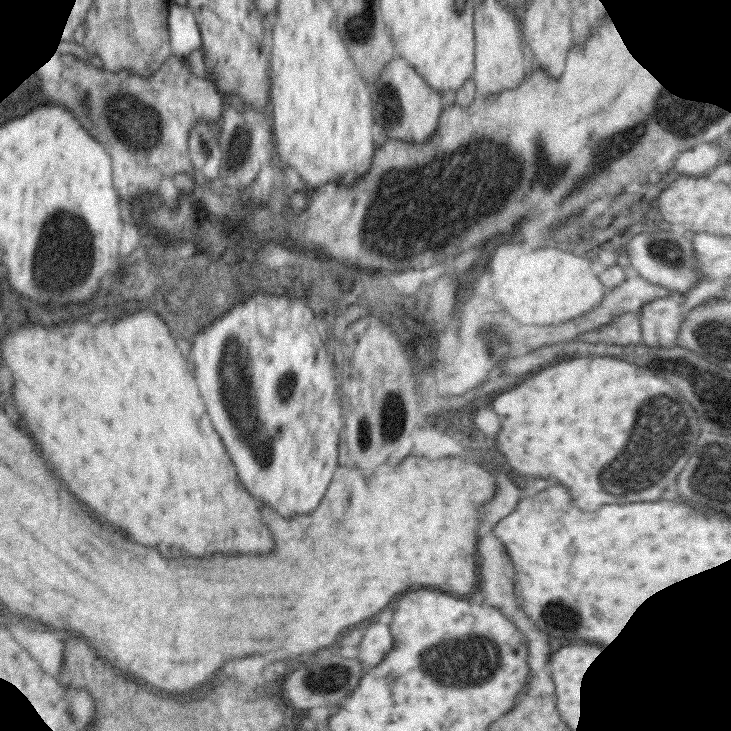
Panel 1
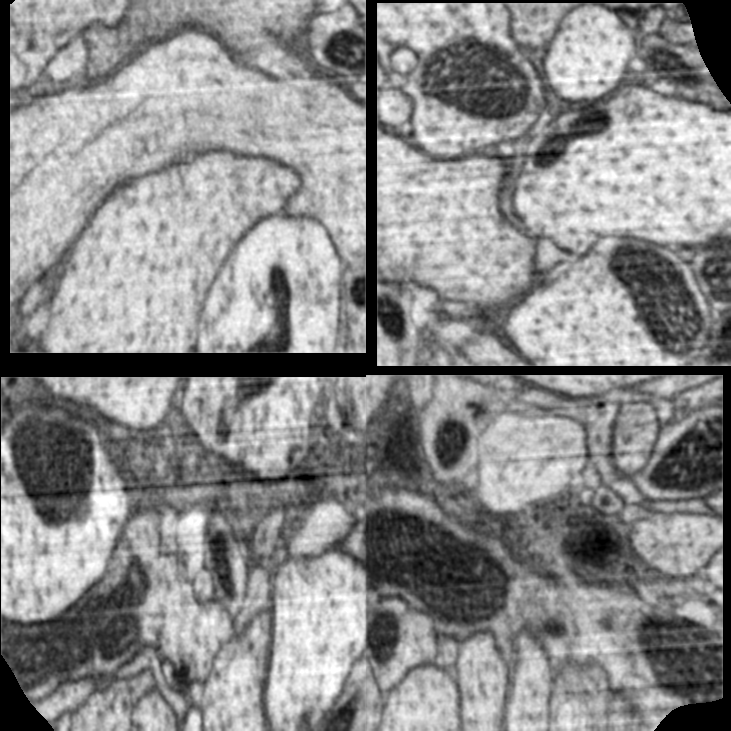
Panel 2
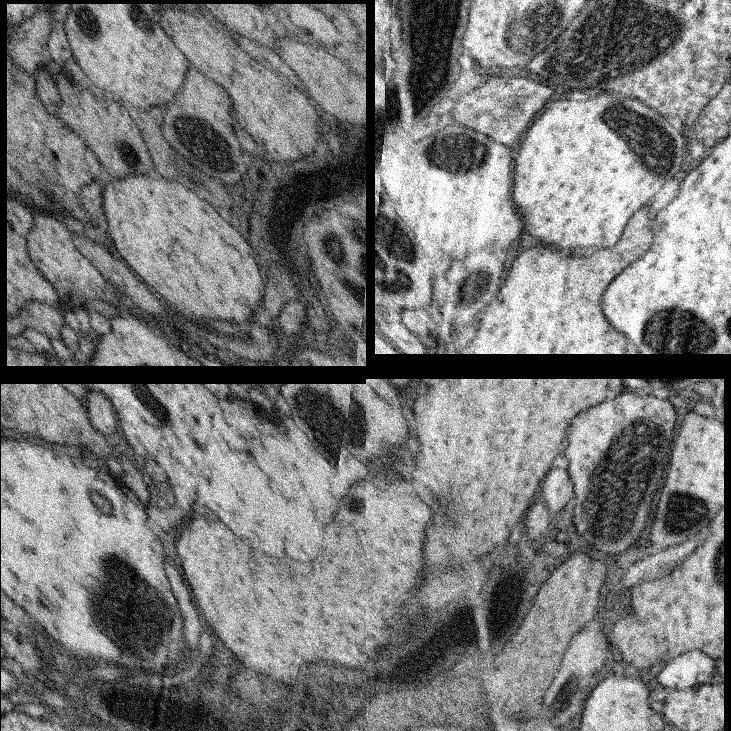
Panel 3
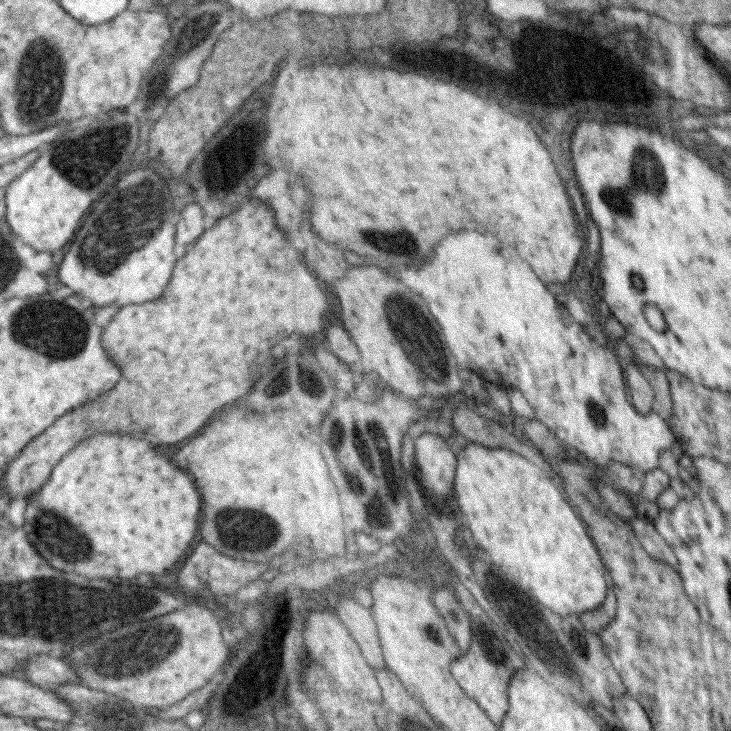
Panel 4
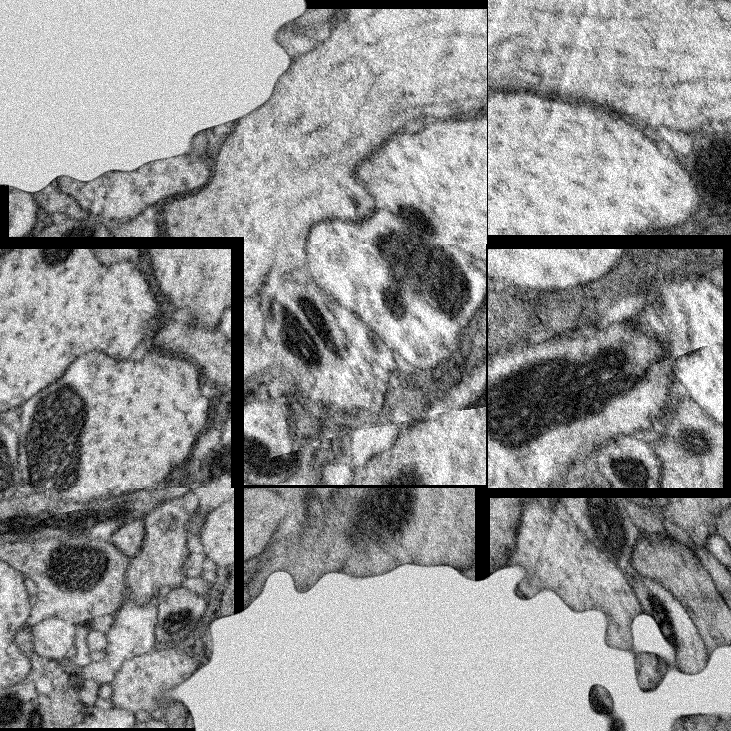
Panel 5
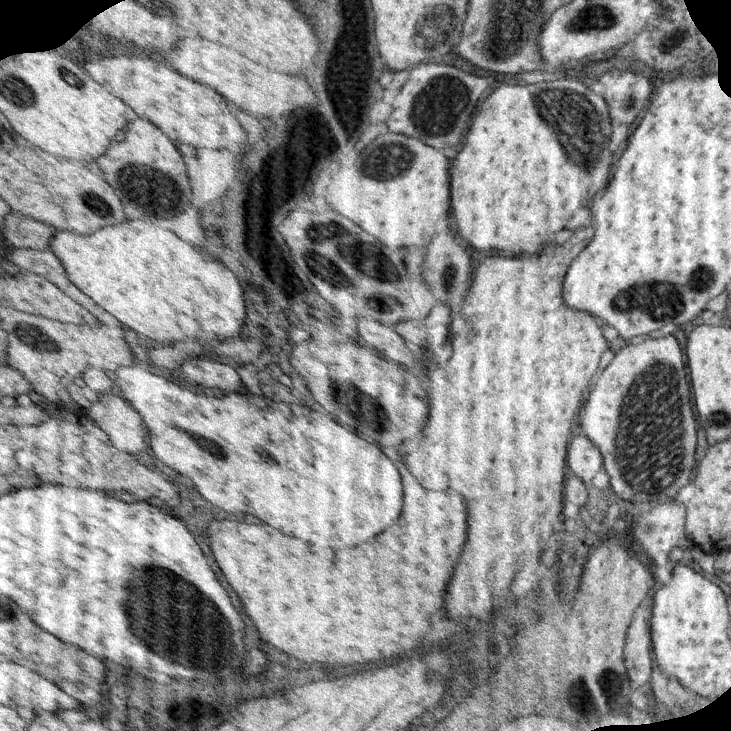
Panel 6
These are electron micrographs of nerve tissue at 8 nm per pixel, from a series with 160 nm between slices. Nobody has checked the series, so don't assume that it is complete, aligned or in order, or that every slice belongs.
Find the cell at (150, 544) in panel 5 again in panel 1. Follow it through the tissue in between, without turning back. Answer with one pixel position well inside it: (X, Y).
(624, 330)

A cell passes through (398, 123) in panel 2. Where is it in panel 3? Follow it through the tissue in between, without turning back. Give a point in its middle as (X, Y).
(557, 488)

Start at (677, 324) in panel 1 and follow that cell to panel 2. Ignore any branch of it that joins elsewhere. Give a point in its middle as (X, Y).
(637, 426)

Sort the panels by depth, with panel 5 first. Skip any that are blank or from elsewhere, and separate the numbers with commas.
5, 1, 2, 6, 3, 4

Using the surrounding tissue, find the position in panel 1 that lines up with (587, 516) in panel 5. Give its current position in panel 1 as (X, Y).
(270, 134)

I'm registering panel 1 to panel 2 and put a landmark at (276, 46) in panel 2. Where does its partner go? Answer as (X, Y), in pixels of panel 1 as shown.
(266, 671)

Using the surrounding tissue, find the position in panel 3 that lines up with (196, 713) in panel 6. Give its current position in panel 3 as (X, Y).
(114, 691)

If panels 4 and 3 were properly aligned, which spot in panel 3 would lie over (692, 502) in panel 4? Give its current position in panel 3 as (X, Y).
(24, 307)

